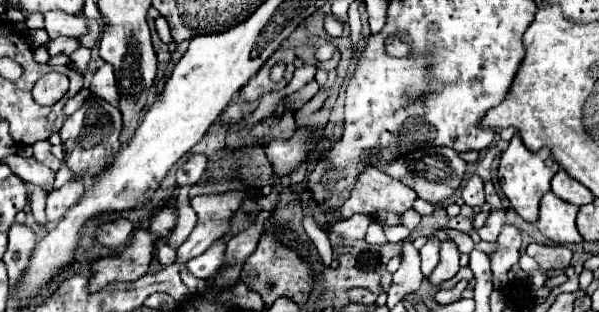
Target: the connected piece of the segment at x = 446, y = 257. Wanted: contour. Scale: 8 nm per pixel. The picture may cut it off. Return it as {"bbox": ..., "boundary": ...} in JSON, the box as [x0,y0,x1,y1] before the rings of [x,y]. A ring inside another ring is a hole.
{"bbox":[428,241,460,285],"boundary":[[[442,241],[440,243],[440,263],[436,265],[436,269],[432,271],[432,275],[428,277],[434,285],[454,277],[458,273],[458,257],[460,257],[460,251],[456,247],[454,241]]]}

